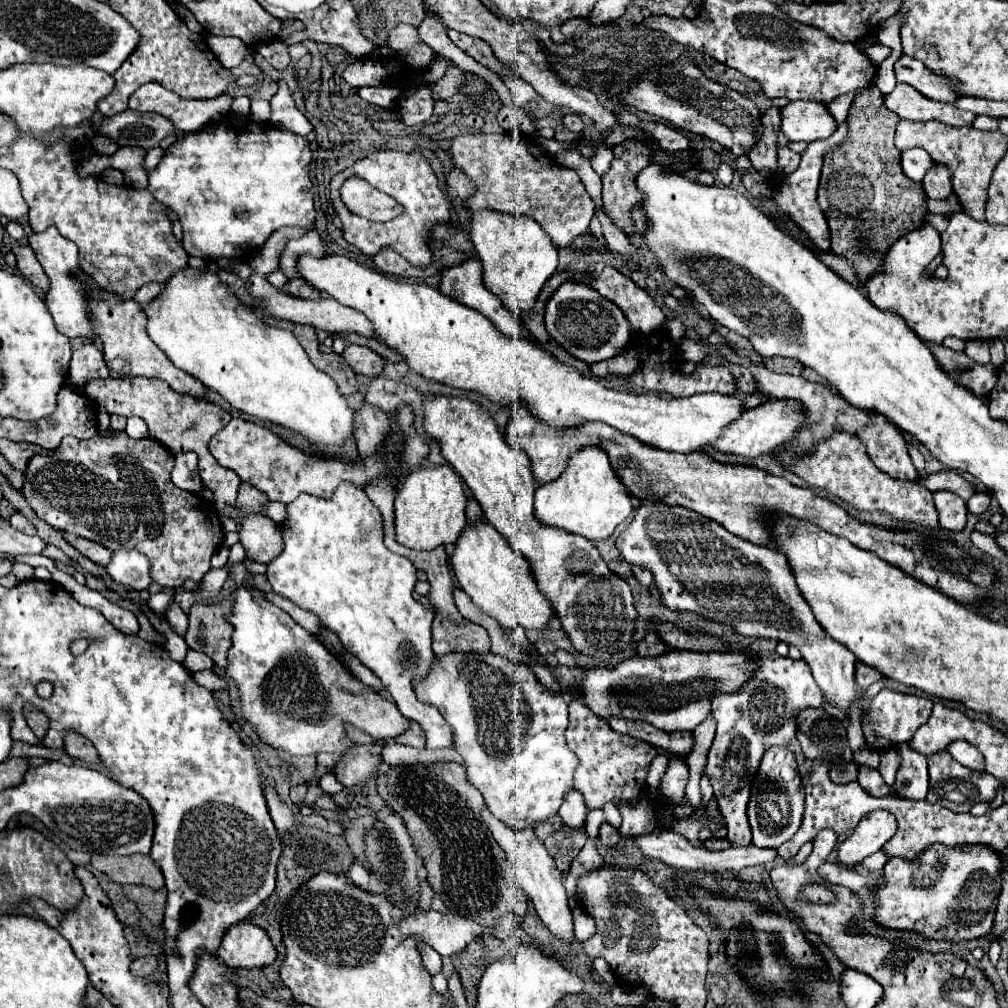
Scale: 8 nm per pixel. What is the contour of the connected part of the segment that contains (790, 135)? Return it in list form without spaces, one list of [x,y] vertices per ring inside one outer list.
[[[791,101],[781,109],[781,131],[789,141],[817,141],[827,139],[837,129],[835,117],[823,103]]]

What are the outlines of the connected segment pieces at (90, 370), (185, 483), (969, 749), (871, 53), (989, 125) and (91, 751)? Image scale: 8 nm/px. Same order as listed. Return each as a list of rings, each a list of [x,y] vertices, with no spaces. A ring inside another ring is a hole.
[[[71,339],[73,357],[69,367],[69,381],[75,385],[85,385],[95,377],[109,377],[103,353],[85,339]]]
[[[193,451],[175,455],[175,467],[171,471],[171,481],[179,489],[185,489],[185,491],[193,491],[193,493],[201,491],[203,483],[197,471],[197,455]]]
[[[953,741],[949,745],[949,753],[953,755],[953,759],[957,759],[961,765],[973,769],[973,771],[985,771],[985,763],[983,763],[983,755],[965,741]]]
[[[877,43],[877,45],[869,47],[869,49],[865,49],[865,53],[867,53],[867,57],[871,57],[879,65],[881,61],[885,61],[891,55],[891,49],[885,47],[885,45],[881,45],[881,43]]]
[[[979,115],[979,117],[973,121],[973,127],[983,129],[983,131],[997,131],[997,119],[987,117],[987,115]]]
[[[65,731],[65,751],[71,755],[71,757],[77,757],[85,763],[99,763],[99,755],[95,751],[95,747],[89,743],[89,739],[85,739],[83,735],[75,733],[75,731]]]

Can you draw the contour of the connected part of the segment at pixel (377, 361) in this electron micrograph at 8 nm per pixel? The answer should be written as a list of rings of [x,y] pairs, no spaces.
[[[349,343],[341,357],[355,373],[367,375],[367,377],[377,377],[385,365],[383,357],[379,357],[375,351],[363,345],[355,345],[355,343]]]

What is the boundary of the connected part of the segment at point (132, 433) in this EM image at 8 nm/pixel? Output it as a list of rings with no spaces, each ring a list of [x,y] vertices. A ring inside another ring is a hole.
[[[131,416],[127,419],[127,429],[125,431],[133,439],[141,439],[149,436],[146,423],[137,416]]]

